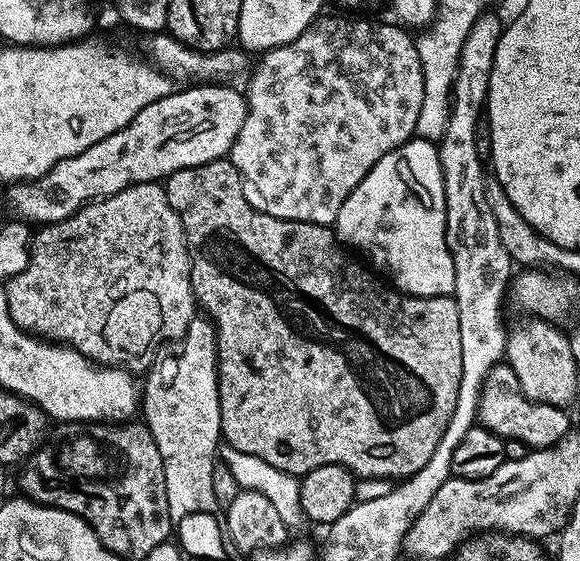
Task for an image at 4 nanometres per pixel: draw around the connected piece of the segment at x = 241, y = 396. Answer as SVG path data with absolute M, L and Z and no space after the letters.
M229 159L209 161L203 165L176 171L171 177L165 178L164 188L168 203L172 203L182 224L186 245L190 248L190 282L194 300L200 306L201 312L214 322L214 329L218 332L218 390L222 441L230 444L229 448L235 453L264 459L264 463L299 479L316 471L316 467L329 465L344 467L358 479L403 479L420 471L439 446L440 439L452 419L452 411L456 411L456 399L460 391L460 311L453 296L410 297L407 293L399 293L389 284L378 286L377 279L364 266L357 265L352 258L346 257L347 250L331 226L276 219L252 207L246 197L242 176Z

